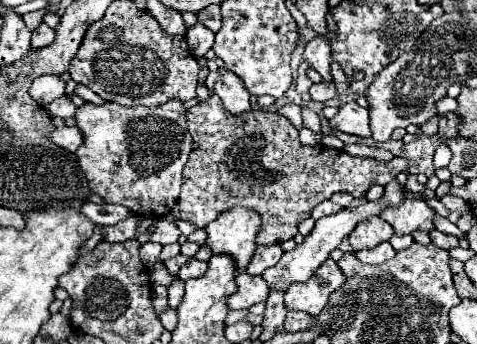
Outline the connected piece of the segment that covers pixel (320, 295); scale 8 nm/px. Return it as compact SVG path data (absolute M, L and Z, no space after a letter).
M333 260L323 262L307 282L291 284L285 292L287 310L303 310L311 316L317 316L333 290L345 282L339 266Z

